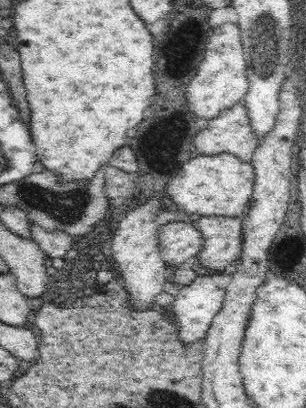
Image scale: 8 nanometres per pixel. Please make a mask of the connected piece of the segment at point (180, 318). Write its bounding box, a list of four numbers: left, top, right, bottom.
[170,273,225,342]

